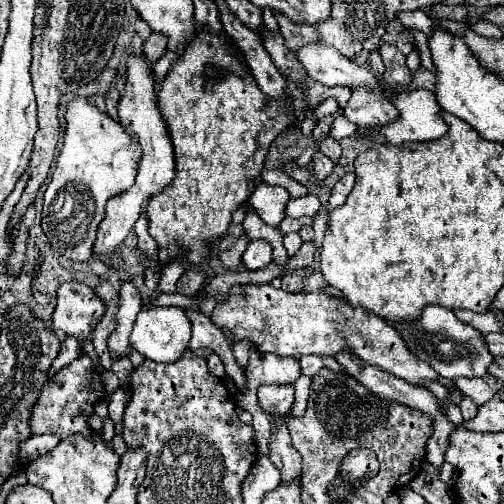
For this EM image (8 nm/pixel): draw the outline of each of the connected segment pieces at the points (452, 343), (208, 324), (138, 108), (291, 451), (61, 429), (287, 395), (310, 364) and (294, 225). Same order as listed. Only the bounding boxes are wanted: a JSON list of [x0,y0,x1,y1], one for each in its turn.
[[401,306,495,378],[187,308,245,390],[93,56,175,256],[269,424,301,482],[29,354,105,440],[257,386,293,414],[299,356,323,378],[279,216,313,234]]

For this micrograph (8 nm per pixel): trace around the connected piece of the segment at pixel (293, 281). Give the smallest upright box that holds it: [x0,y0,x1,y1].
[281,272,303,292]

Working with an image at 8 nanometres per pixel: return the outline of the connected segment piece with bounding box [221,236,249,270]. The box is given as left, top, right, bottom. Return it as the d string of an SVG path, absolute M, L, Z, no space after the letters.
M241 236L241 238L233 244L231 250L221 252L221 262L223 262L223 266L225 266L227 270L239 270L241 258L243 258L243 252L245 252L247 244L249 244L249 238L247 238L247 236Z

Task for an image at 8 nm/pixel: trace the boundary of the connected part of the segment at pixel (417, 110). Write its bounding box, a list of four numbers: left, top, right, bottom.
[379,88,449,144]

